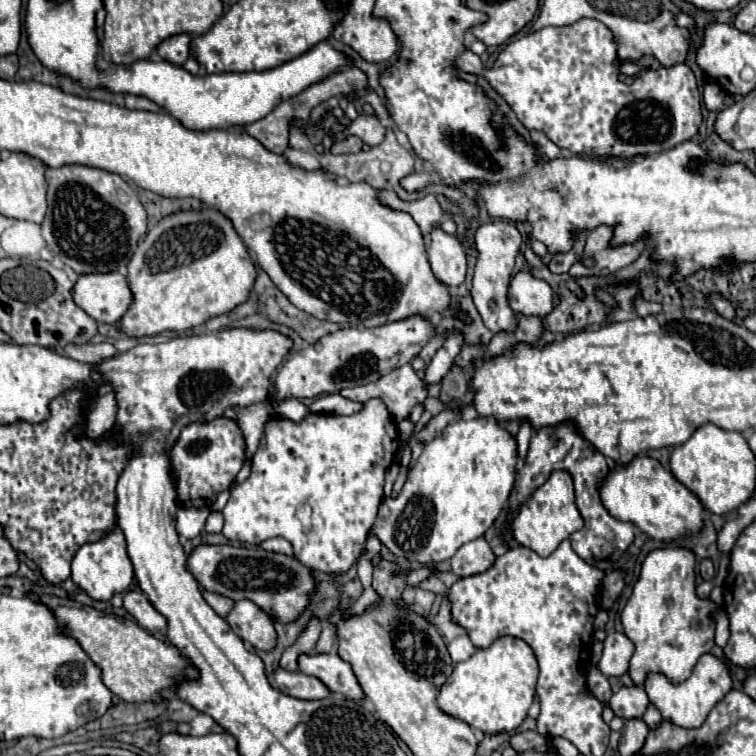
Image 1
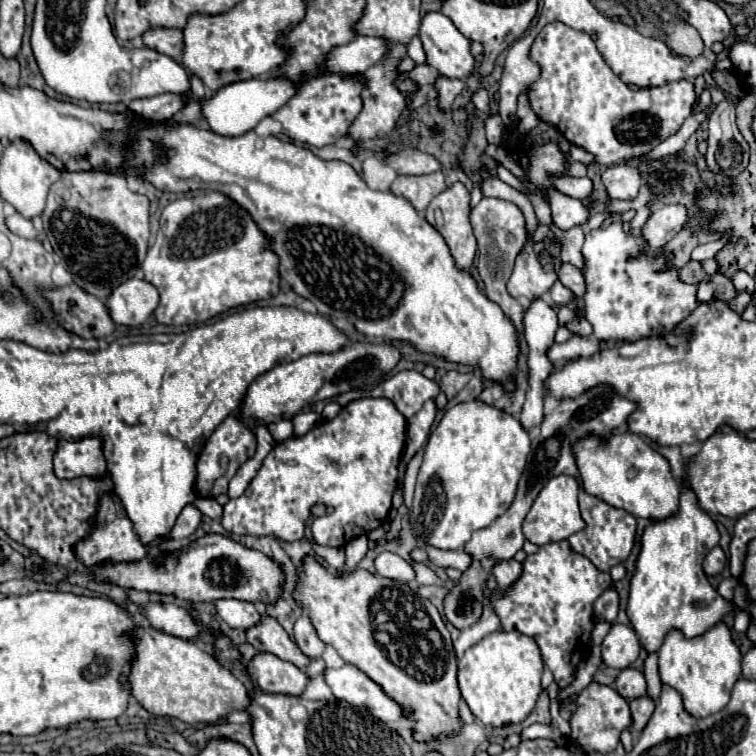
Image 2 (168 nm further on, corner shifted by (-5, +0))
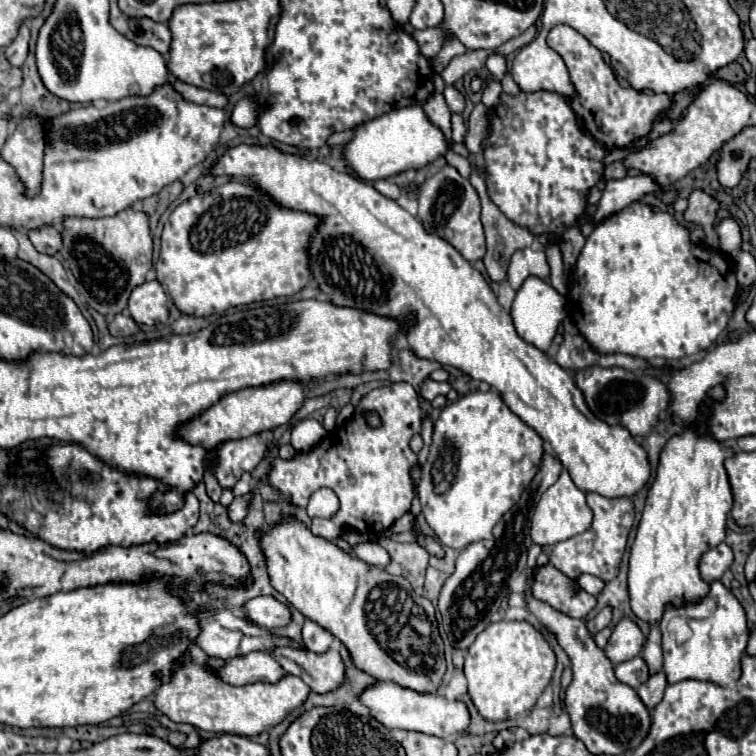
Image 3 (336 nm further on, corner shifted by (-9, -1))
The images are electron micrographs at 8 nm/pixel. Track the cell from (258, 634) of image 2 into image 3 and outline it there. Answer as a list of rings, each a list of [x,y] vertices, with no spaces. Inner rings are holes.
[[[334,638],[331,647],[324,654],[296,648],[276,648],[274,658],[288,672],[300,676],[312,692],[328,694],[338,690],[346,682],[346,666],[340,658],[342,643]]]

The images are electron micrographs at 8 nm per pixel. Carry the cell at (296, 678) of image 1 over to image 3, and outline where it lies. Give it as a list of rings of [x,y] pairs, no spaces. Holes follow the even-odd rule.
[[[250,652],[242,658],[232,658],[222,668],[218,668],[216,674],[220,674],[220,678],[232,686],[278,682],[284,676],[282,666],[266,652]]]

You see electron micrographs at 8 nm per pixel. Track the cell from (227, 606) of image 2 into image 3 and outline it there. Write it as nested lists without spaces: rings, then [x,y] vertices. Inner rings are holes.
[[[258,596],[246,602],[246,616],[262,628],[284,628],[292,620],[292,608],[274,596]]]

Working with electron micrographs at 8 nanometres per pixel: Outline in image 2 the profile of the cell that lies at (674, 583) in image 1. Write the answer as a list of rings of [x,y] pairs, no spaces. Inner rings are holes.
[[[686,487],[682,489],[678,513],[646,527],[626,607],[628,619],[646,653],[656,653],[672,629],[682,631],[688,639],[700,637],[734,611],[734,605],[718,595],[702,571],[702,561],[718,545],[718,539],[716,523],[698,507],[696,495]]]

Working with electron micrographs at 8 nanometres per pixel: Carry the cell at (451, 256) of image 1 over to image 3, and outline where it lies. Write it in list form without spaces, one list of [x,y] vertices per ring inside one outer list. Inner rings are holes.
[[[444,164],[440,170],[434,170],[434,174],[428,174],[418,192],[418,206],[420,204],[426,204],[426,214],[422,220],[428,232],[434,232],[446,242],[450,242],[468,262],[484,258],[486,240],[480,222],[480,198],[476,190],[470,186],[468,178],[460,176],[460,172],[454,166]]]

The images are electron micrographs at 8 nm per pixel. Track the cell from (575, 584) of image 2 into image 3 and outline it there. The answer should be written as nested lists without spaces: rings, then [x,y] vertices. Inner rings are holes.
[[[552,564],[536,568],[532,594],[536,600],[546,602],[554,610],[560,610],[572,618],[584,618],[596,606],[594,596],[580,590],[574,580],[564,576]]]

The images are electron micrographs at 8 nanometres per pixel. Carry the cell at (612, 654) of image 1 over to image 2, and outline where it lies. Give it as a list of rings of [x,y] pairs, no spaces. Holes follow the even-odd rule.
[[[614,623],[602,643],[602,659],[608,667],[620,671],[630,667],[640,653],[640,643],[630,625]]]

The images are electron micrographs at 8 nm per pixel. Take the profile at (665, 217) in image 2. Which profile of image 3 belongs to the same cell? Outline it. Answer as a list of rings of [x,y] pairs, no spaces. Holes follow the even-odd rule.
[[[692,190],[692,194],[688,196],[688,210],[684,212],[684,218],[688,222],[704,228],[705,244],[715,250],[720,250],[716,234],[712,232],[718,208],[720,208],[720,202],[712,194],[704,190]]]

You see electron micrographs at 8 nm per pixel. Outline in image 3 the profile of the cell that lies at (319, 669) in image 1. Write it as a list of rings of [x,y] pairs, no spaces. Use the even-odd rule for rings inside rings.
[[[376,682],[370,686],[360,702],[372,710],[372,716],[382,722],[386,728],[402,728],[402,730],[416,730],[440,738],[450,738],[458,732],[464,732],[470,724],[470,712],[468,706],[462,700],[452,700],[448,702],[442,694],[432,692],[432,694],[420,694],[416,690],[408,690],[398,684],[390,682]]]

